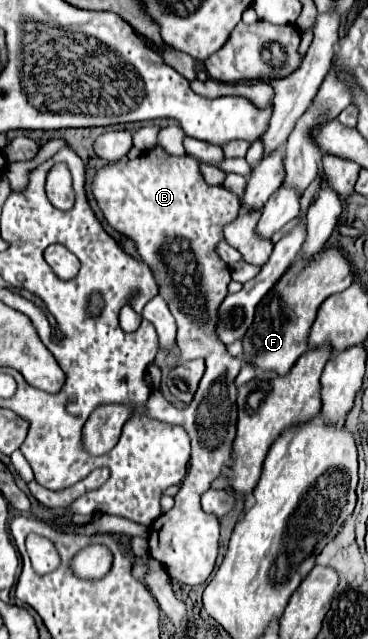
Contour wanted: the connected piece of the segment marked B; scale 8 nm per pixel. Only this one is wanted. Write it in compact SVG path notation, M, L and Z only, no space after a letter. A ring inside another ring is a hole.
M154 147L150 151L144 151L138 159L122 159L116 163L108 163L102 169L98 169L96 179L92 183L92 191L96 197L98 207L102 209L106 221L120 233L128 235L140 253L144 261L150 265L154 279L160 287L160 295L166 299L176 325L178 325L178 362L183 359L196 359L202 357L206 361L206 371L200 381L200 387L192 399L192 403L184 408L178 408L168 402L157 389L151 392L146 401L146 415L158 421L168 421L170 424L182 425L190 439L192 439L192 455L190 455L190 467L188 475L182 481L180 491L174 495L176 505L158 517L156 531L150 533L150 555L162 563L168 571L168 575L176 581L182 581L186 585L202 585L206 583L208 575L214 569L216 553L218 553L218 541L220 541L220 527L218 519L214 515L208 515L200 507L200 495L210 489L212 479L222 475L226 465L232 459L232 441L236 435L236 387L234 379L240 371L242 361L228 355L226 345L222 345L214 333L216 319L218 319L218 305L228 293L230 283L230 269L228 265L216 255L214 247L224 237L222 227L226 223L232 223L238 217L240 211L240 199L236 193L226 191L226 187L212 187L204 181L200 173L200 165L190 157L174 157L168 155L162 147Z

